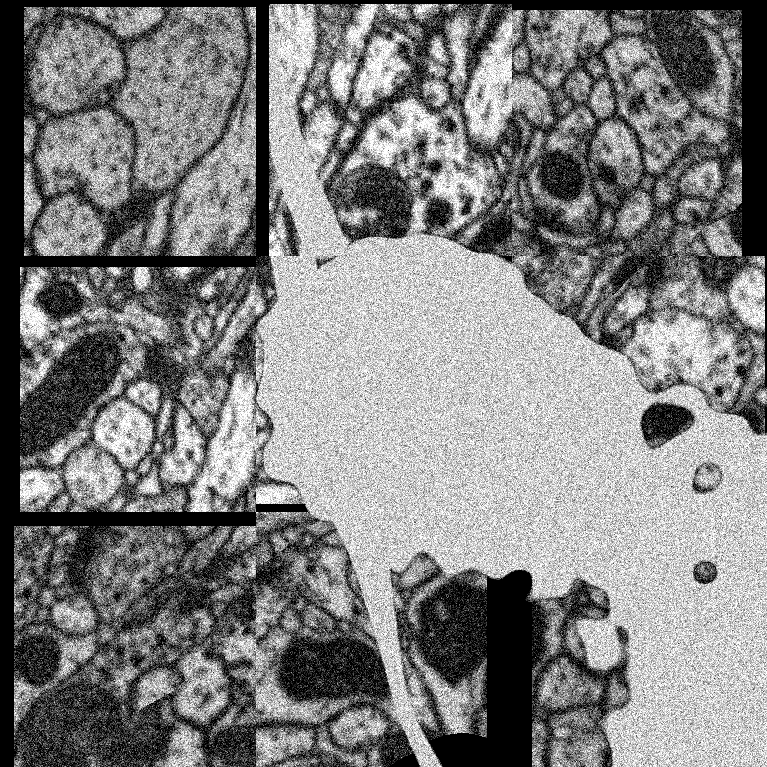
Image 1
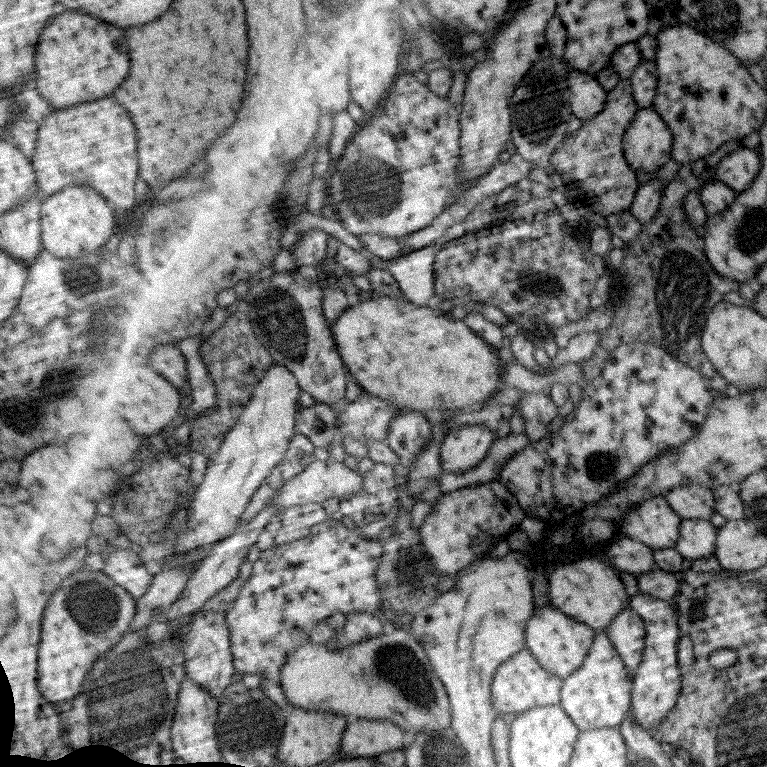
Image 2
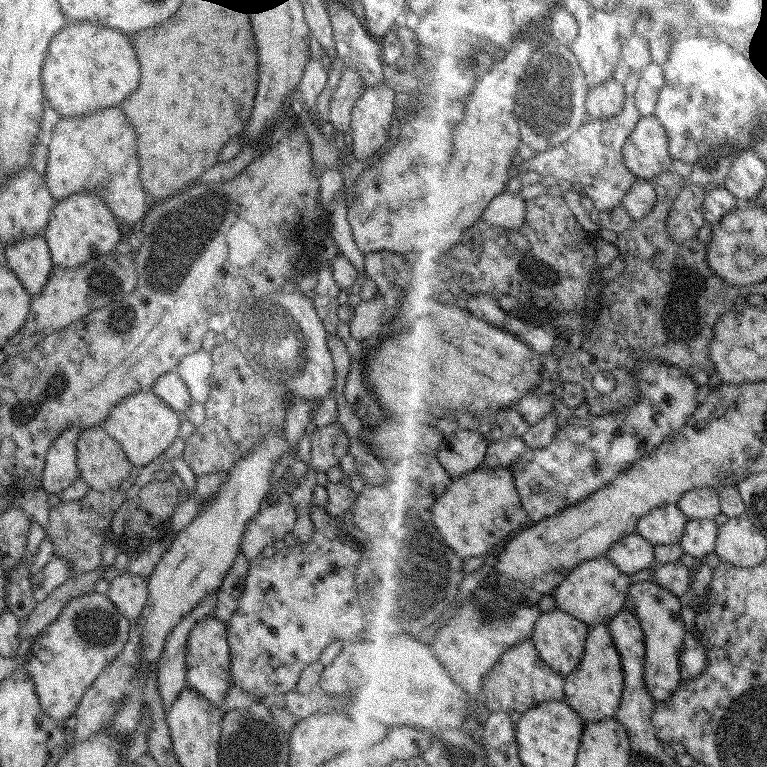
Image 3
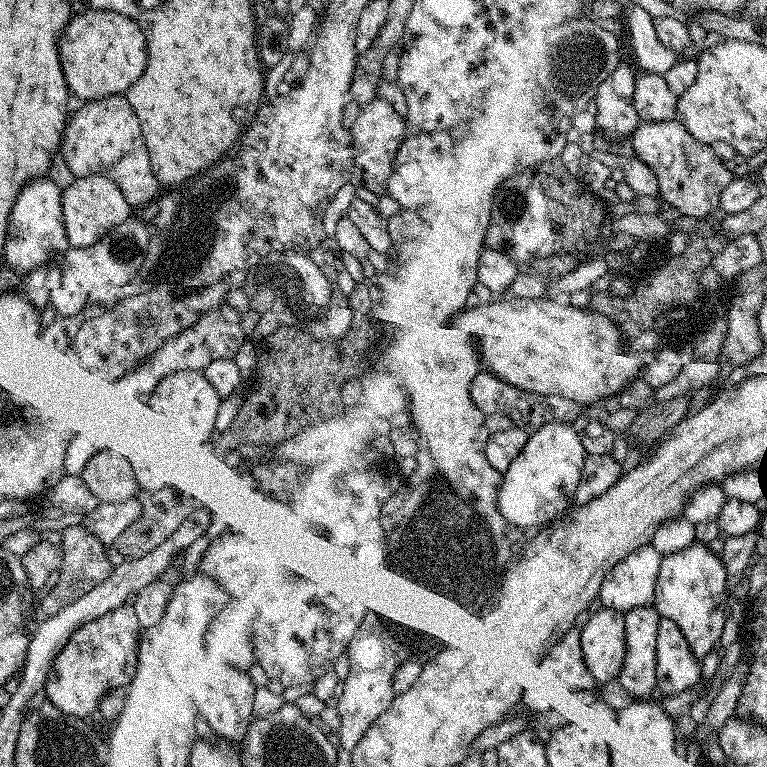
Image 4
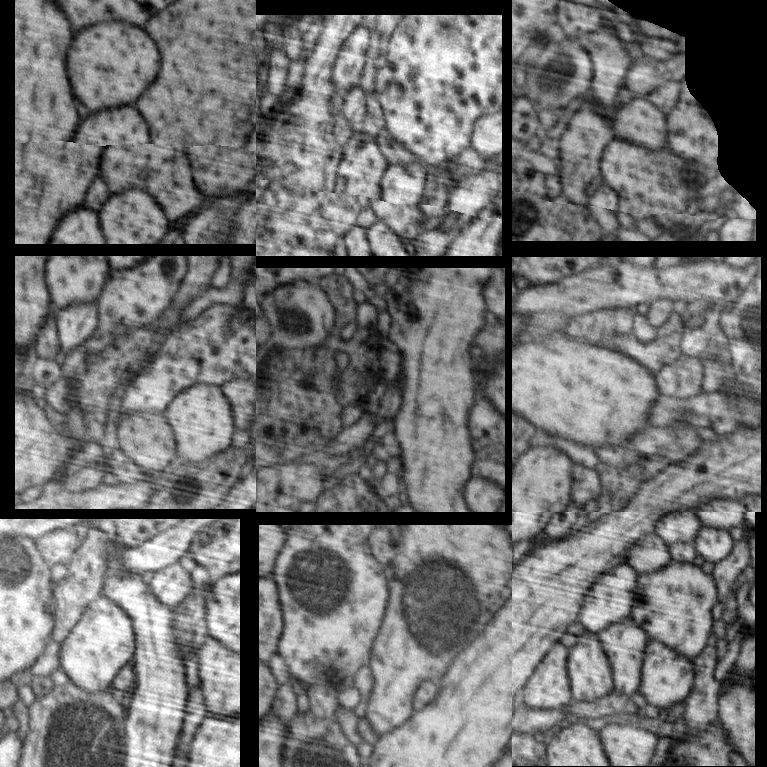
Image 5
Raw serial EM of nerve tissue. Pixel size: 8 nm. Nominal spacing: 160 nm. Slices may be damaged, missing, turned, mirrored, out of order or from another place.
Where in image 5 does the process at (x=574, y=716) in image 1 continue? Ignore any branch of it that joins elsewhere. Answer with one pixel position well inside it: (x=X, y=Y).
(x=575, y=757)

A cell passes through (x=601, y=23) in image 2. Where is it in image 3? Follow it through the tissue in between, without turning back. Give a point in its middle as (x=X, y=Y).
(x=598, y=47)

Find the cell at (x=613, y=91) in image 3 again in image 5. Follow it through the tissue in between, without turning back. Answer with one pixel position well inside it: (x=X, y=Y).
(x=641, y=123)

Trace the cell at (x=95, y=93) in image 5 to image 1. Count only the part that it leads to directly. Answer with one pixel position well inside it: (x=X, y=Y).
(x=77, y=67)

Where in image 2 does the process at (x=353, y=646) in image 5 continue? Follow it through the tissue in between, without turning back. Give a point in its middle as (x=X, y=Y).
(x=292, y=588)

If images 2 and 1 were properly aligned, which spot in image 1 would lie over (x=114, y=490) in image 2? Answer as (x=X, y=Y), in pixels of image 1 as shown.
(x=90, y=532)

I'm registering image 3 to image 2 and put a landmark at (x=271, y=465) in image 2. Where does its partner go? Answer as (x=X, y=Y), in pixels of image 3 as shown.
(x=263, y=487)

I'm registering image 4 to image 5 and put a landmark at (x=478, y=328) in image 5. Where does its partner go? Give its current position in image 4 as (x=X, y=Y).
(x=471, y=285)

